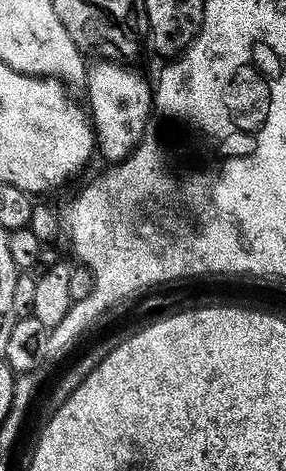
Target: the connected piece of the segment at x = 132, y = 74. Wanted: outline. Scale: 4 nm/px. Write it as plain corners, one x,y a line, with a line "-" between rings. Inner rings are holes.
97,59
88,66
87,76
83,82
83,90
89,96
87,104
92,123
94,125
96,150
106,157
106,162
116,163
125,161
135,151
137,144
143,139
153,115
154,86
137,69
132,69
132,64
108,59

